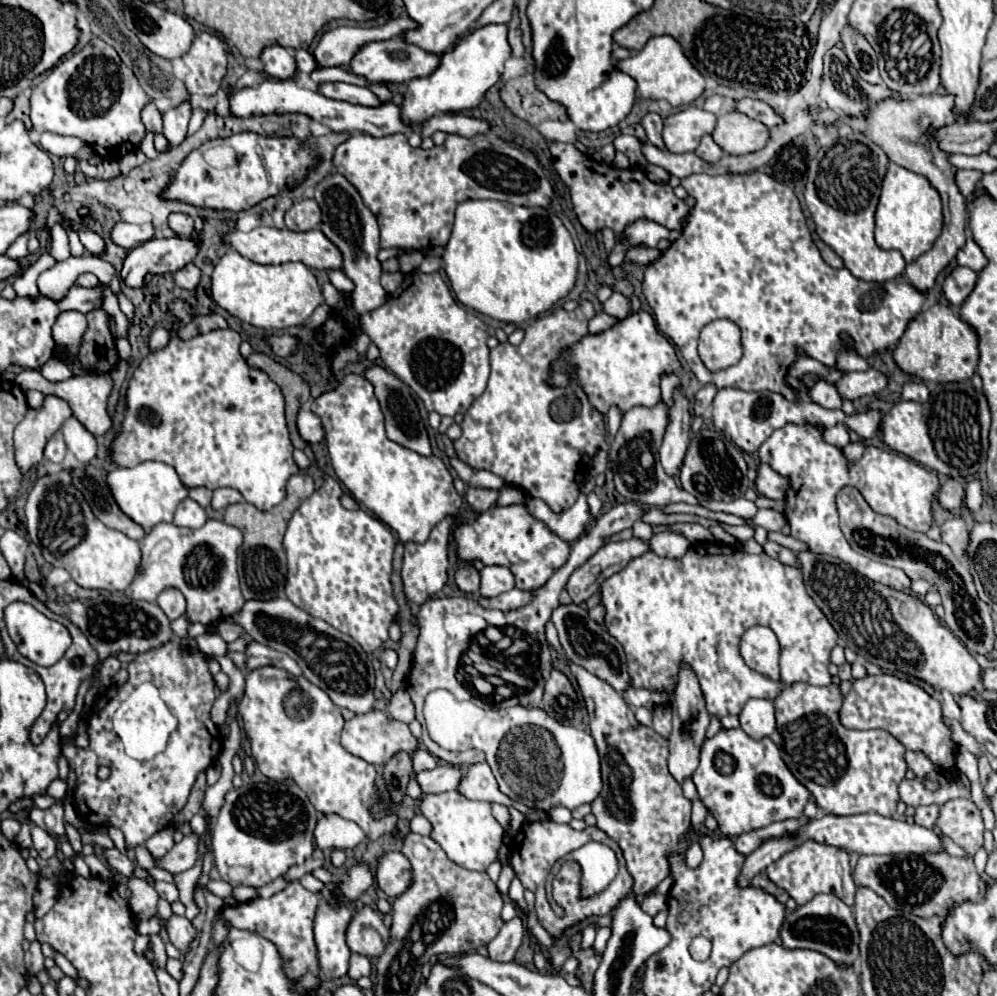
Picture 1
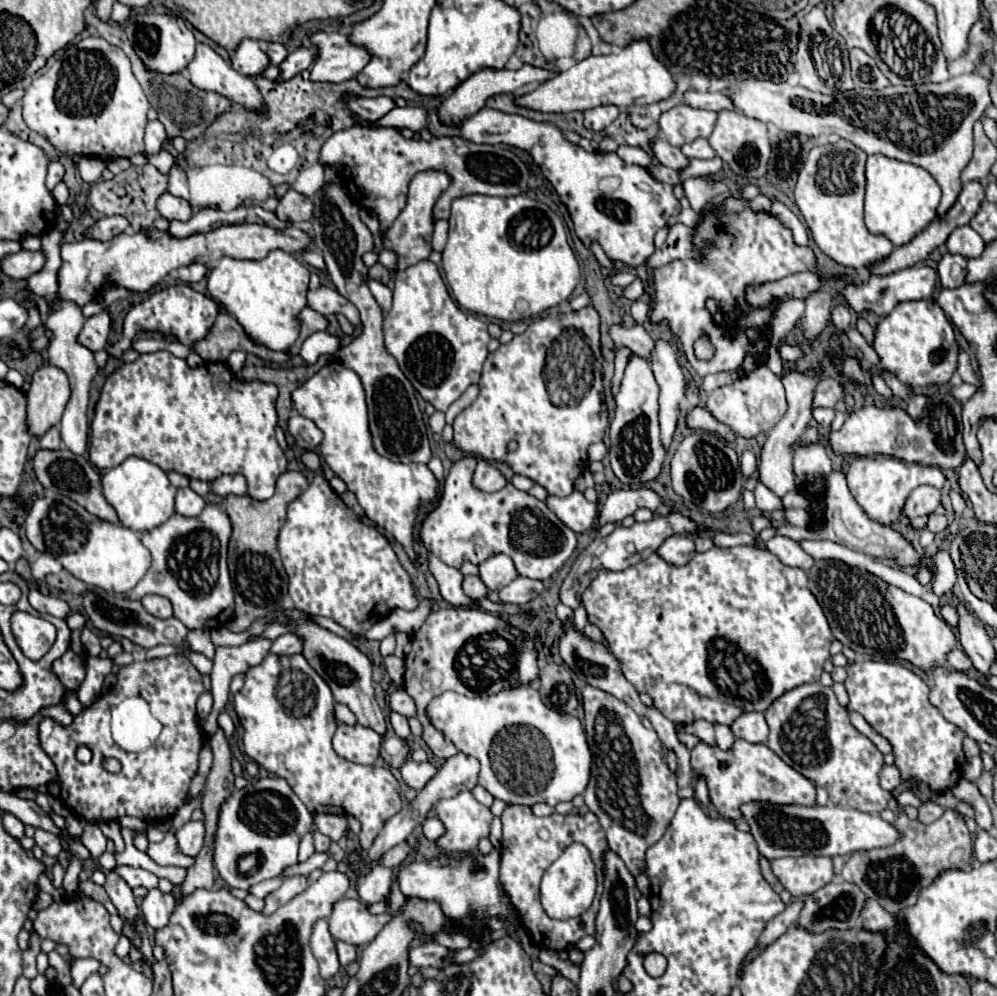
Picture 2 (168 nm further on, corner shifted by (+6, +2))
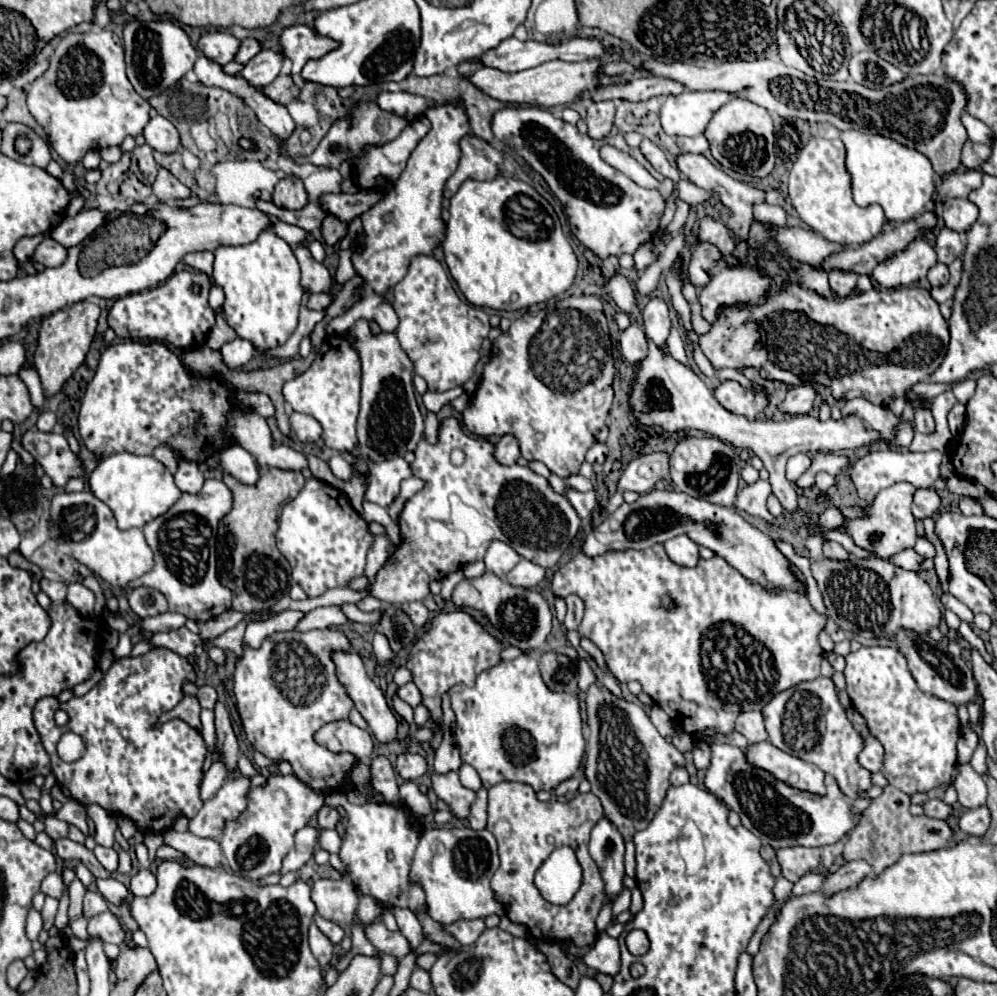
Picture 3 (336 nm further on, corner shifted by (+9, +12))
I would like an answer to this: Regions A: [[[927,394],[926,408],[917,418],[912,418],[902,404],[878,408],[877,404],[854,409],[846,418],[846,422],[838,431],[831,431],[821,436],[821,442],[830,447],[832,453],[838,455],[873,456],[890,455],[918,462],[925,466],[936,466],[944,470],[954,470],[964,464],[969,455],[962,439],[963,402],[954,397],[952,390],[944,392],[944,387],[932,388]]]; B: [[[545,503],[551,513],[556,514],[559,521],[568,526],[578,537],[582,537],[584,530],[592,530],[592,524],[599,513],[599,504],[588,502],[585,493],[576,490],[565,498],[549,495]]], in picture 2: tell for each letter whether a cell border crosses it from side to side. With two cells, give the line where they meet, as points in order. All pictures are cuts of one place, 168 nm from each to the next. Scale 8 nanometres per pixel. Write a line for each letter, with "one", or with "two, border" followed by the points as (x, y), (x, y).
A: one
B: one

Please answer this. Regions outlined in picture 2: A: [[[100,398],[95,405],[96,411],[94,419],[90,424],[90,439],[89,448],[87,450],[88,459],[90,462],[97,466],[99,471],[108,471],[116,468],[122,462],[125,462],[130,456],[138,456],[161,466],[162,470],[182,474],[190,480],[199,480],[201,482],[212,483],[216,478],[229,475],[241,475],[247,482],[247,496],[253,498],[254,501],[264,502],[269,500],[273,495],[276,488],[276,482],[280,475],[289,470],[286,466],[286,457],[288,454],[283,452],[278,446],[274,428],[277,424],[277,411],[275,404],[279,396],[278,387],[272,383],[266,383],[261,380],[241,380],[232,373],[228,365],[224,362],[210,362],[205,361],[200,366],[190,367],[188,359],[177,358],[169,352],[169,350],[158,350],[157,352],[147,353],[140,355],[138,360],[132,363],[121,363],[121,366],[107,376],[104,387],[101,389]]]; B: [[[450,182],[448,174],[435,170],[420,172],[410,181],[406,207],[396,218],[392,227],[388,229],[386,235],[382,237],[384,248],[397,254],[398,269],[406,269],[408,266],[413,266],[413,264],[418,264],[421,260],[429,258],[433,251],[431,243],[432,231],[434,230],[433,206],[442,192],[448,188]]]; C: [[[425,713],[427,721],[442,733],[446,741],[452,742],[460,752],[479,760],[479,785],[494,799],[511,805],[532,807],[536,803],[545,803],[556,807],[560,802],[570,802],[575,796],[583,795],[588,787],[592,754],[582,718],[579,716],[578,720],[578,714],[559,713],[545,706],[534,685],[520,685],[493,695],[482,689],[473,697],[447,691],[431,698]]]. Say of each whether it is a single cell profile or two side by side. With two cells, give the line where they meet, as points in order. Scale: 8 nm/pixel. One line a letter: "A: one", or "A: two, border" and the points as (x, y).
A: one
B: one
C: one

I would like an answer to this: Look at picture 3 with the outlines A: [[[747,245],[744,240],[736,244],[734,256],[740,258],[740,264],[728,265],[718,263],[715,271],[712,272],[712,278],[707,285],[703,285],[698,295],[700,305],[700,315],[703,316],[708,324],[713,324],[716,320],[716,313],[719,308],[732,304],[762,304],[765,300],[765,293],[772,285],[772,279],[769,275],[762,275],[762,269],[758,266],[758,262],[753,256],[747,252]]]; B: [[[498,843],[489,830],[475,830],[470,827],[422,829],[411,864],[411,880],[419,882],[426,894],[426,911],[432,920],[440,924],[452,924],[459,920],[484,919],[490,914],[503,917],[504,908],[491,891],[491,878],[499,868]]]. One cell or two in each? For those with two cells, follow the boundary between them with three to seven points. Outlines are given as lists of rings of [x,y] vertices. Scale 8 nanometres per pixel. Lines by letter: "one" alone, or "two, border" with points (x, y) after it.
A: one
B: one

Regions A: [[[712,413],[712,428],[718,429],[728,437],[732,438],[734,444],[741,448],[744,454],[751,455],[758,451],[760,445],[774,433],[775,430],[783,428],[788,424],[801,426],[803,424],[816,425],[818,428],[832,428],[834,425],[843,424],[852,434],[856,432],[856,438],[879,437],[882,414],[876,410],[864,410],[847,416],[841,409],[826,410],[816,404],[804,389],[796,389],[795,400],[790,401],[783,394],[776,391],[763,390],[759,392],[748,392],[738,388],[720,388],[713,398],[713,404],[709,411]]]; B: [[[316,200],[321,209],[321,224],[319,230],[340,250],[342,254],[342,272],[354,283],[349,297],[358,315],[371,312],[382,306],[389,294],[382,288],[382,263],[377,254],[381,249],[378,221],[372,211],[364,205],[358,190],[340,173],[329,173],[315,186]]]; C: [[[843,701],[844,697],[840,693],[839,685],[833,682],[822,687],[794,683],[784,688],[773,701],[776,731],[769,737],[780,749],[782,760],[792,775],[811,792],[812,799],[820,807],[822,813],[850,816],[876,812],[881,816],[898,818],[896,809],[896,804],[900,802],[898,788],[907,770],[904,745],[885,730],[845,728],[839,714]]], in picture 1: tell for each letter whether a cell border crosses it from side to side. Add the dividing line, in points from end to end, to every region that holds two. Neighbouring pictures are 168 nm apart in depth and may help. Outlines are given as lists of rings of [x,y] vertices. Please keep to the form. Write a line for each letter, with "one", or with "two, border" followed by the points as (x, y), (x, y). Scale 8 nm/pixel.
A: one
B: one
C: one

